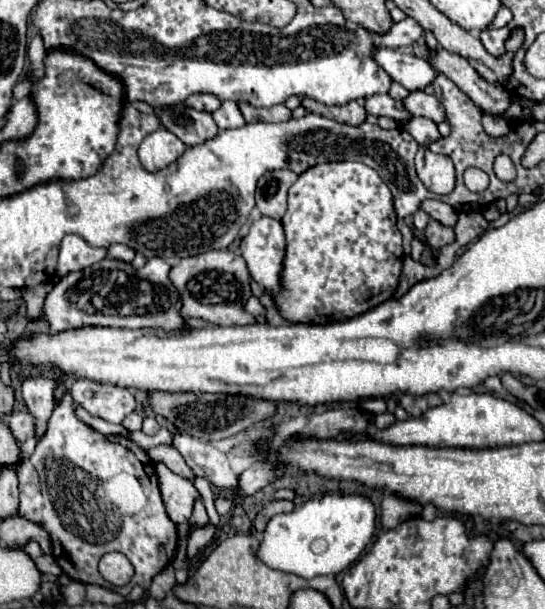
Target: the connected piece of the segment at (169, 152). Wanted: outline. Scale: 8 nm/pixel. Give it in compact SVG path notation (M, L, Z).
M159 128L141 142L137 156L147 172L157 172L175 162L185 152L185 148L187 146L173 132Z

